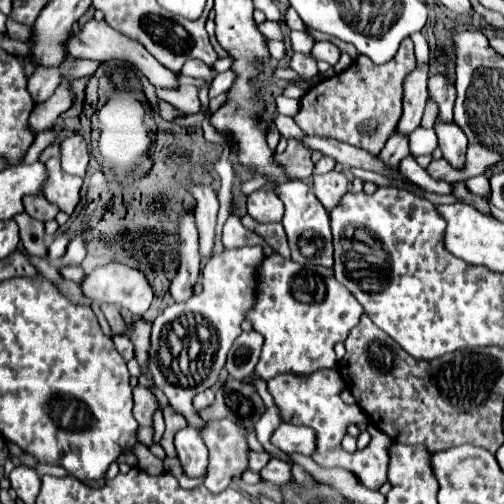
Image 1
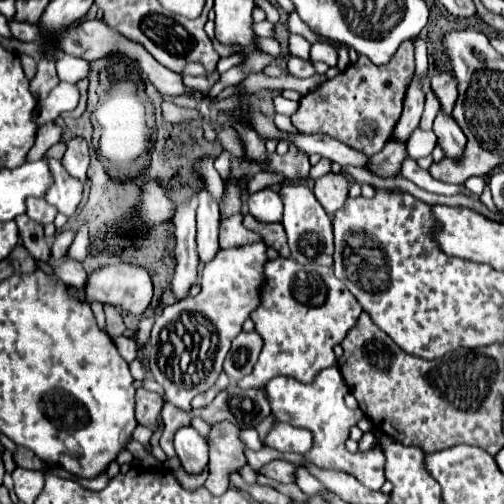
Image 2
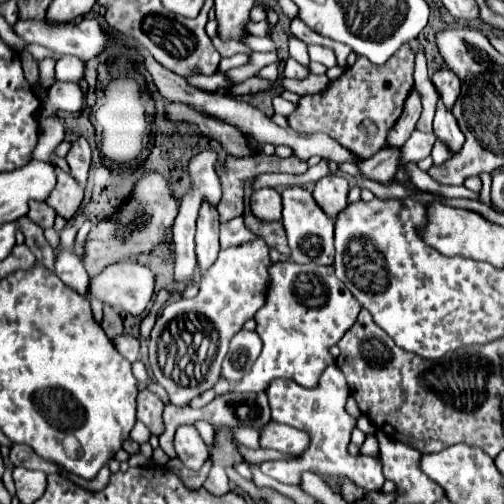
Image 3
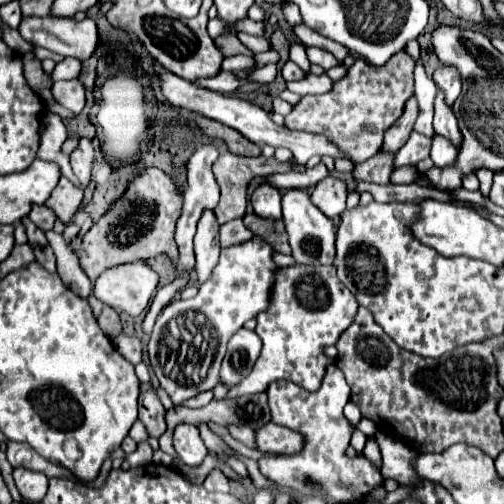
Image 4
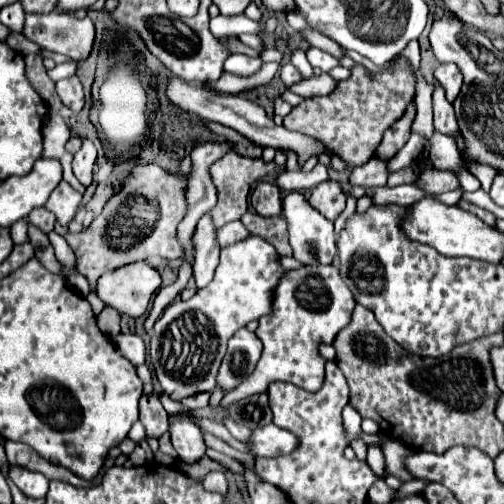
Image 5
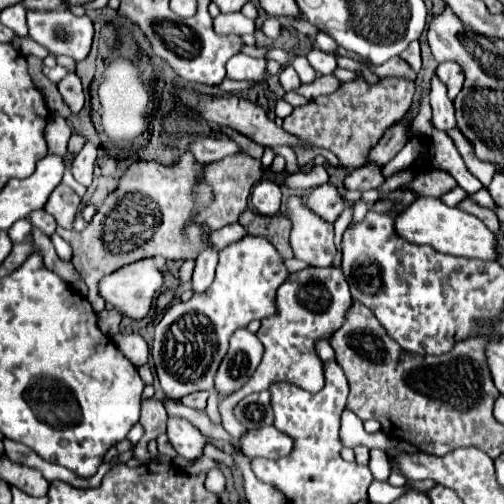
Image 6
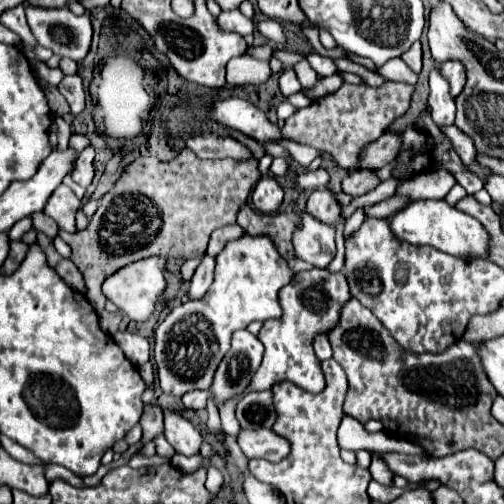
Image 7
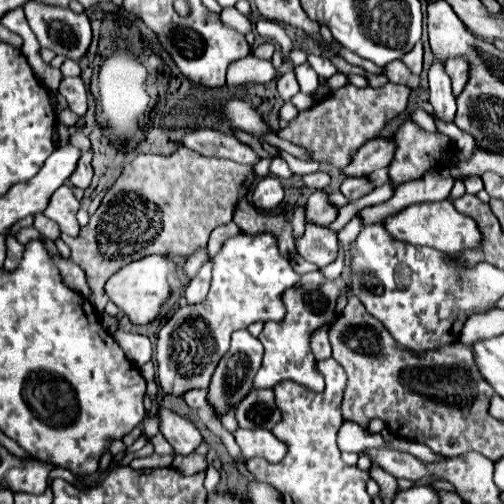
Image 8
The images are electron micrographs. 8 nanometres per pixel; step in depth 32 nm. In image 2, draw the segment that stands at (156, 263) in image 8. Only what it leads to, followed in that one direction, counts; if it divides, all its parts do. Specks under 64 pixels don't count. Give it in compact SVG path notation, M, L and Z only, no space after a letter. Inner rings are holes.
M118 262L94 270L84 286L86 298L120 306L132 314L144 314L152 302L152 282L148 270Z

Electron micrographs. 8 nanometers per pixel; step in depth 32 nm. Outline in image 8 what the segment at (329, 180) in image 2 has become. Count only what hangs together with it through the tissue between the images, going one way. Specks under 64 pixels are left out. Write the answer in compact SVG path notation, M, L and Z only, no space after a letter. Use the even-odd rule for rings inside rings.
M316 190L308 202L306 202L306 218L316 222L316 224L324 224L330 226L338 216L338 208L328 200L328 194L324 190Z

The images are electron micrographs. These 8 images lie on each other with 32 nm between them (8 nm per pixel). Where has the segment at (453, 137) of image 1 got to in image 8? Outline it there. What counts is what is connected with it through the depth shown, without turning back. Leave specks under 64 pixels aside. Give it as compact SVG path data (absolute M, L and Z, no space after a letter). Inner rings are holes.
M434 60L430 72L430 98L428 102L434 108L434 116L442 122L454 122L454 114L456 114L456 100L452 96L452 86L450 80L444 72L444 64Z

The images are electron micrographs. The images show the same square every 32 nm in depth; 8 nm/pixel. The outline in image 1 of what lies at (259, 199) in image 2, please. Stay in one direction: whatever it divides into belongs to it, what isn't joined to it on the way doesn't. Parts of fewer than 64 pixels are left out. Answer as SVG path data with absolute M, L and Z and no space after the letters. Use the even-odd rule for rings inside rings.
M262 188L262 190L256 190L248 196L248 214L256 220L256 222L262 222L262 224L268 224L268 222L282 222L282 216L284 216L284 204L280 198L274 196L274 192L270 188Z

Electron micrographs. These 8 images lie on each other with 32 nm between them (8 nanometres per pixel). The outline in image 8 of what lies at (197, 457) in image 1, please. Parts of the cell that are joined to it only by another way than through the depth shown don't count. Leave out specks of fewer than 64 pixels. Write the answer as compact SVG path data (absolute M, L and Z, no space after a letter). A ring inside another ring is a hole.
M168 408L160 410L160 432L176 454L192 454L202 444L202 434L198 432L198 428L188 418Z

